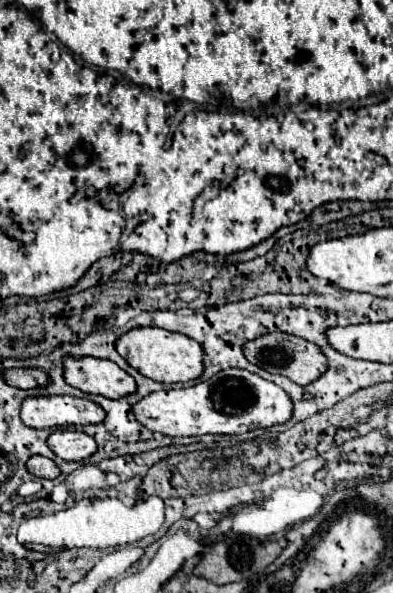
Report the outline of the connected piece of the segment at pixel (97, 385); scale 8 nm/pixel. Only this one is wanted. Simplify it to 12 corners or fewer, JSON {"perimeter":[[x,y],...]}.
{"perimeter":[[63,359],[65,383],[119,399],[135,381],[117,363]]}

